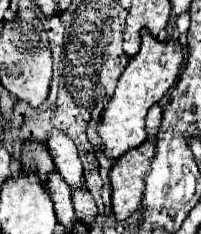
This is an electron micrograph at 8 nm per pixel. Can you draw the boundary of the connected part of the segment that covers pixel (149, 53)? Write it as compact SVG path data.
M141 31L141 37L143 37L141 49L135 57L131 57L129 65L125 67L125 71L117 83L115 95L107 103L101 123L99 123L101 147L107 153L107 157L111 157L111 159L121 157L125 151L139 147L145 141L145 137L147 137L147 131L145 131L147 111L153 103L161 101L161 97L167 93L169 87L173 87L173 83L177 81L179 69L183 65L183 57L185 57L183 45L175 39L159 41L157 37L149 35L147 31Z

